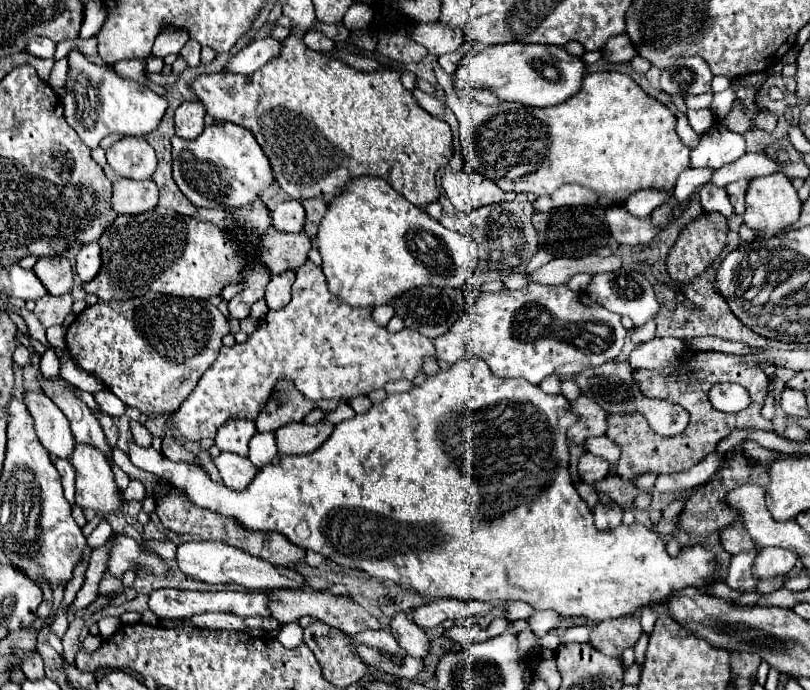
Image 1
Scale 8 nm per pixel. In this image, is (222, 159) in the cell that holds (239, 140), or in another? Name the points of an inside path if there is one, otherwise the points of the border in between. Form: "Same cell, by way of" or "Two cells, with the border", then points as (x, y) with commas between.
Same cell, by way of (231, 149)

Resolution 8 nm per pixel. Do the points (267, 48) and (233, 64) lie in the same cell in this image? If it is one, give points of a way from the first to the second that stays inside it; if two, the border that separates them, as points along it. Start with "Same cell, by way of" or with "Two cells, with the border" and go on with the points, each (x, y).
Same cell, by way of (254, 48)

